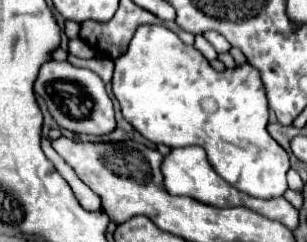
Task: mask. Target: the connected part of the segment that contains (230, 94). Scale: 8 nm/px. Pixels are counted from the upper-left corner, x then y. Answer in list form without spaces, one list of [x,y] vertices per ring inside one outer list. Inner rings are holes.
[[[140,26],[126,50],[126,54],[114,60],[112,90],[120,102],[122,116],[150,142],[166,144],[170,148],[180,146],[202,146],[216,174],[222,176],[234,188],[254,196],[254,198],[280,198],[288,190],[286,172],[290,168],[288,154],[284,148],[268,134],[268,106],[266,90],[262,78],[254,66],[248,62],[224,72],[216,72],[210,62],[194,48],[186,46],[172,30],[164,26]]]

